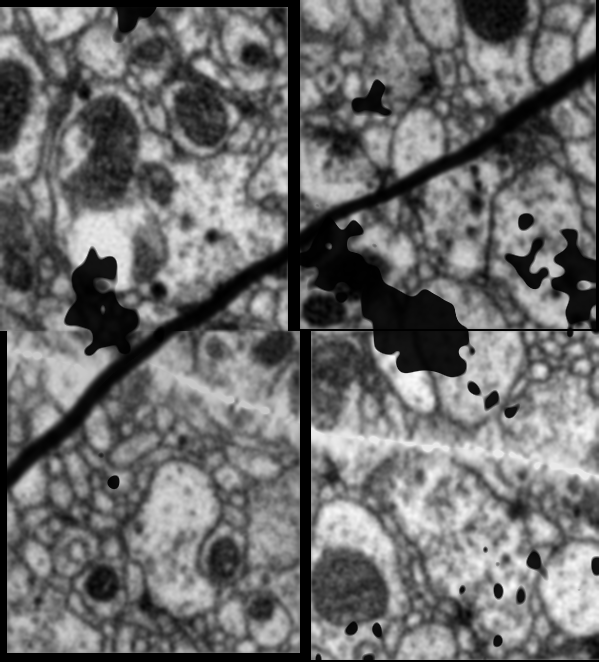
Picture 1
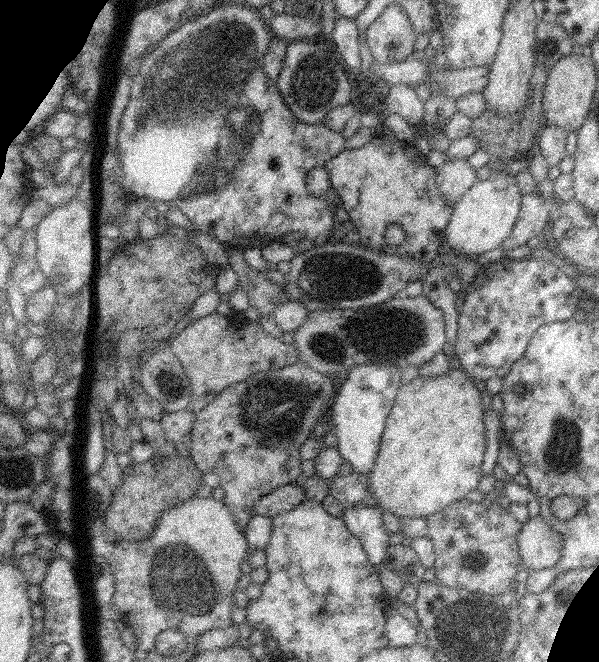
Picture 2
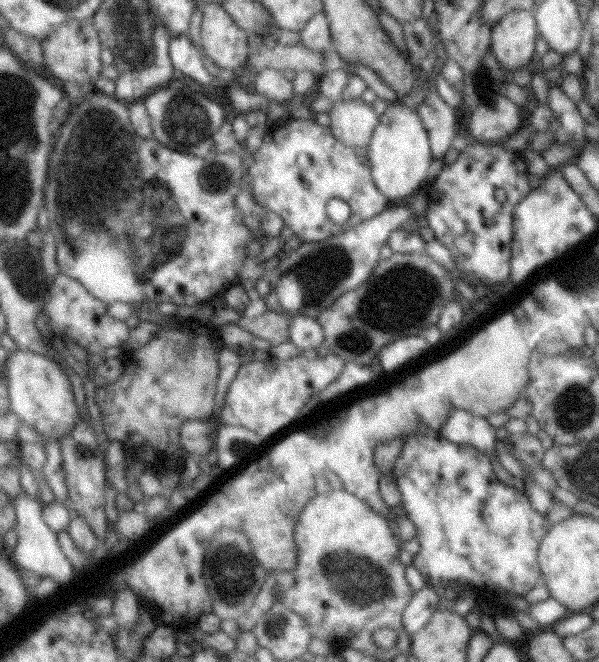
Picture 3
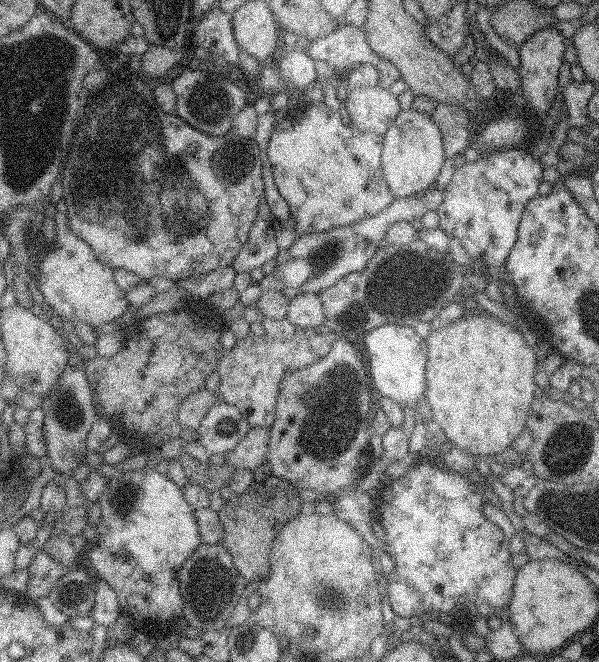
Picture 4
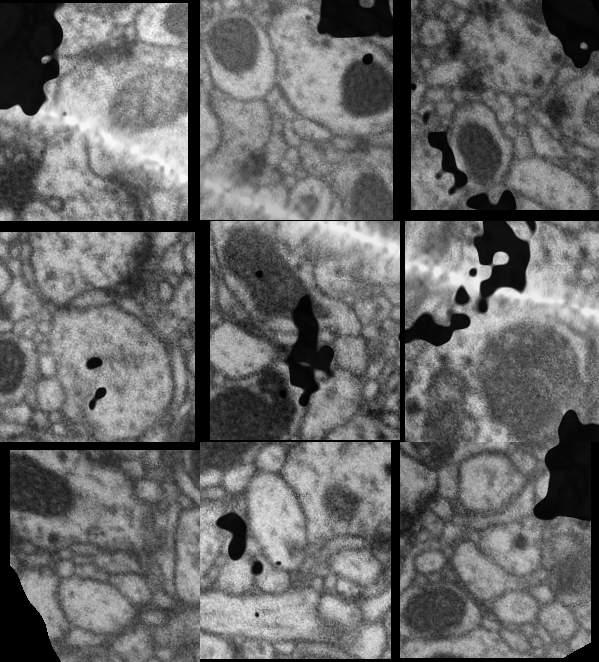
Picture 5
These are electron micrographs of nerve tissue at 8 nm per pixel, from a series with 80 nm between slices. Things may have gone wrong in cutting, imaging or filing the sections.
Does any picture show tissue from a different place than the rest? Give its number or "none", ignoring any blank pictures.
none

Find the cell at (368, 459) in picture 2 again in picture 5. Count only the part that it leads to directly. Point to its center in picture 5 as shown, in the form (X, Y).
(229, 349)

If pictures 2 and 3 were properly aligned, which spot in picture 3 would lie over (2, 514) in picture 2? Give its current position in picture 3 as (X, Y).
(122, 633)

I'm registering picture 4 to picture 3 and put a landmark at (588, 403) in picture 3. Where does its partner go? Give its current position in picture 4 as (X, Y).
(580, 445)

